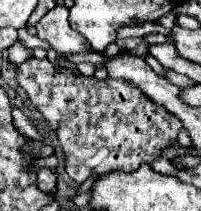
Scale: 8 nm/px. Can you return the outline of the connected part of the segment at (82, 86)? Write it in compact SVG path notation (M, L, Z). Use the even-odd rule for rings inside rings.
M37 58L19 64L17 80L25 88L37 110L57 132L65 152L65 162L67 162L65 170L77 184L83 184L91 174L109 174L113 170L135 172L141 164L149 164L155 158L159 158L161 150L177 140L177 134L183 126L179 118L175 118L163 106L149 100L143 92L139 92L137 86L133 86L127 80L107 78L101 82L97 78L87 78L87 76L77 78L71 70L59 68L49 60L37 60Z

